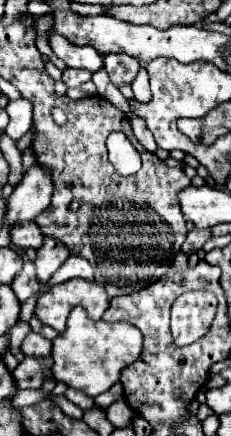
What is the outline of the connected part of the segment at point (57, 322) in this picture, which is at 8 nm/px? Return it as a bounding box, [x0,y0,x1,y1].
[36,279,110,333]

